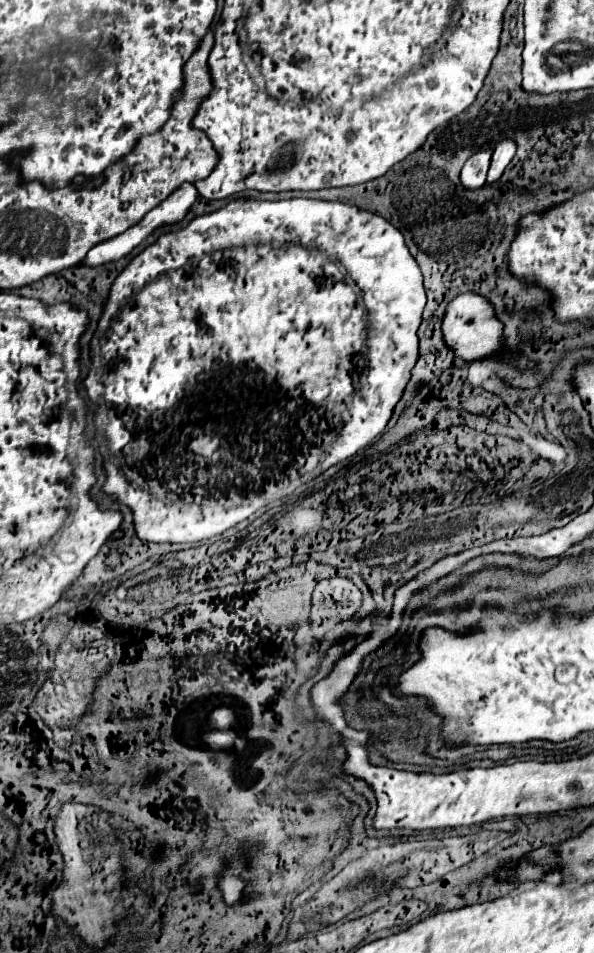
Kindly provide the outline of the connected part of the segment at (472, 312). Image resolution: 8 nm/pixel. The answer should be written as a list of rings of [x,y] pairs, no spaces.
[[[472,291],[462,293],[450,301],[444,315],[444,323],[442,323],[442,333],[444,333],[446,345],[462,359],[482,357],[504,345],[502,323],[494,317],[494,307],[488,301],[484,301],[484,297]]]

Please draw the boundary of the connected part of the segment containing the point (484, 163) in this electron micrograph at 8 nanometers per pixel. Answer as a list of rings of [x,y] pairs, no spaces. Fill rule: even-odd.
[[[484,149],[484,151],[474,153],[464,163],[462,173],[460,173],[460,183],[462,183],[464,189],[474,191],[474,189],[480,189],[486,183],[486,171],[488,171],[490,155],[492,155],[492,149]]]

